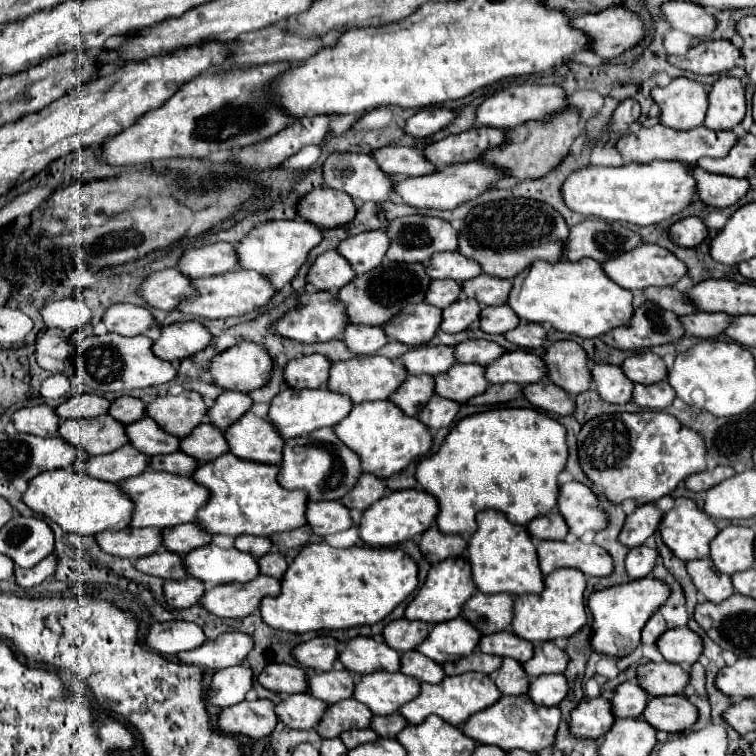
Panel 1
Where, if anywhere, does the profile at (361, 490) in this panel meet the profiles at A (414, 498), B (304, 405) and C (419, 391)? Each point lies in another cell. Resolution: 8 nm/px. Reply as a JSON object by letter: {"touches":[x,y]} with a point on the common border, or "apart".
{"A":{"touches":[375,501]},"B":"apart","C":"apart"}

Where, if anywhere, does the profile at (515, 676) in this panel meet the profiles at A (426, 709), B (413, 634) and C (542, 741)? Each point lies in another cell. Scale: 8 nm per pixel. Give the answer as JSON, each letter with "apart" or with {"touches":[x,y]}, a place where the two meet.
{"A":{"touches":[496,686]},"B":"apart","C":{"touches":[513,695]}}

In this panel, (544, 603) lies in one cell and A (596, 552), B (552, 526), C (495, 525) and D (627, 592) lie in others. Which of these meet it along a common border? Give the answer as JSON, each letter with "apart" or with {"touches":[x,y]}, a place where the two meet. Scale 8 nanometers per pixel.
{"A":{"touches":[567,567]},"B":"apart","C":{"touches":[533,593]},"D":{"touches":[586,607]}}

